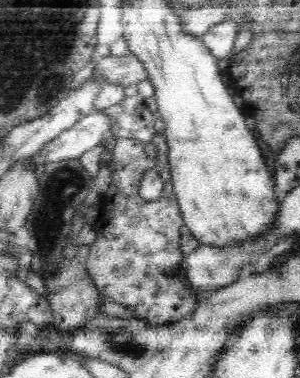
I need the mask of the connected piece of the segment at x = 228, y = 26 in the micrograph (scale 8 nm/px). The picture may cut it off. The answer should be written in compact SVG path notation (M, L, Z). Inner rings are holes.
M228 18L226 21L209 28L203 35L202 41L210 50L210 53L218 60L229 58L233 60L233 50L239 30L240 27L235 21Z

